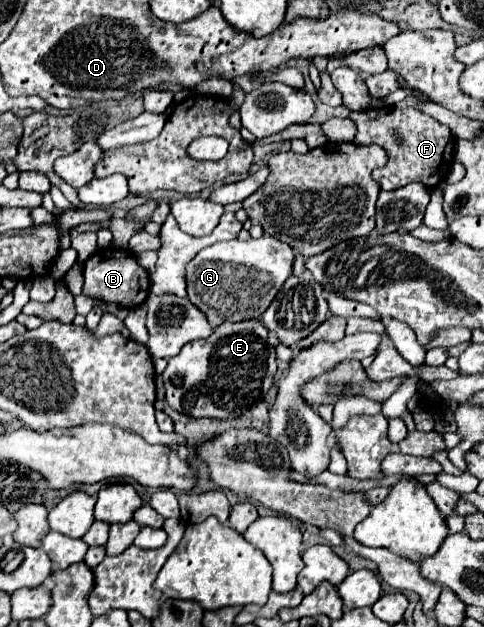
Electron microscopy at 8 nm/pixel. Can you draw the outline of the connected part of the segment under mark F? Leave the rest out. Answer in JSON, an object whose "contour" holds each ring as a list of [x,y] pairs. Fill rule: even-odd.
{"contour":[[[393,106],[393,108],[369,108],[361,112],[351,112],[349,118],[357,126],[355,144],[377,144],[381,146],[389,160],[383,168],[373,170],[373,180],[379,182],[381,190],[397,190],[409,182],[421,182],[429,188],[435,188],[441,180],[447,178],[447,172],[453,162],[453,148],[455,140],[451,136],[451,130],[443,124],[439,124],[429,114],[409,108],[409,106]],[[393,132],[399,132],[403,142],[397,144]]]}

